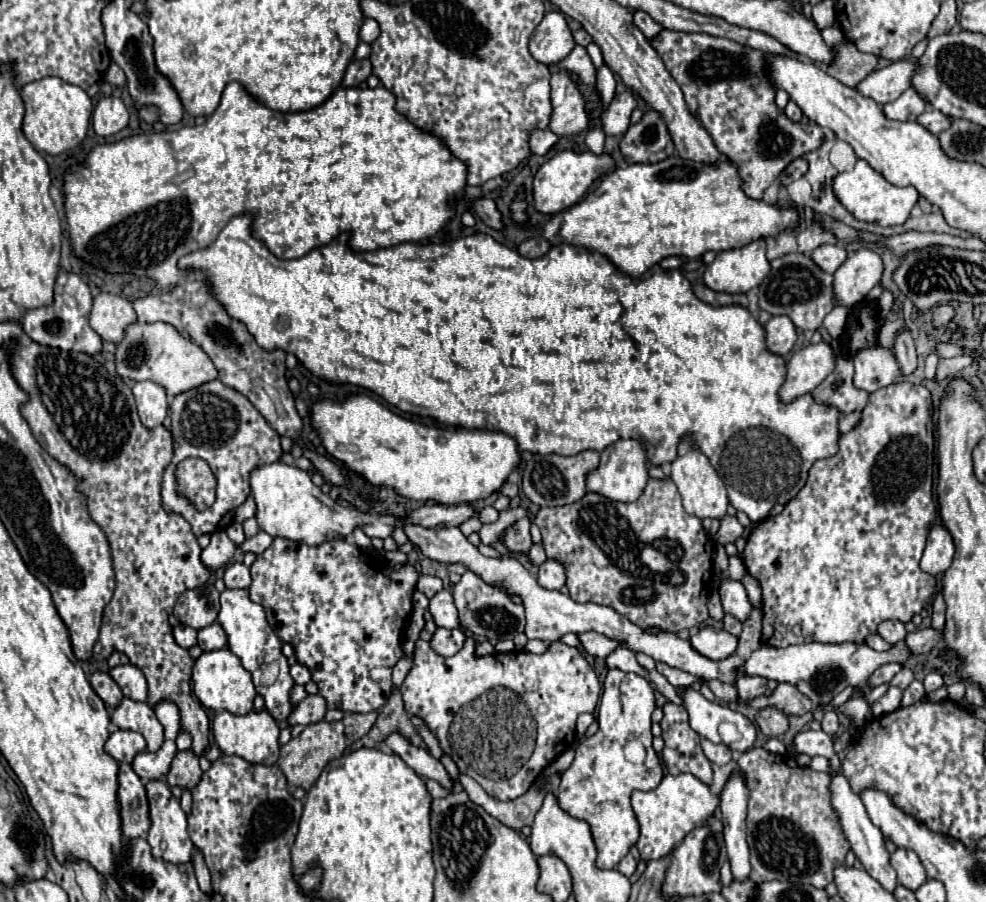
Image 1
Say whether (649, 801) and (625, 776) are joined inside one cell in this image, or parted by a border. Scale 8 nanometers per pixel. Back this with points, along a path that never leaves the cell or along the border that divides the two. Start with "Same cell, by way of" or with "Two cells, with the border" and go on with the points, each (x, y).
Two cells, with the border (636, 846), (639, 841), (640, 826), (630, 803), (631, 794), (635, 790), (643, 792), (655, 790), (666, 774)

